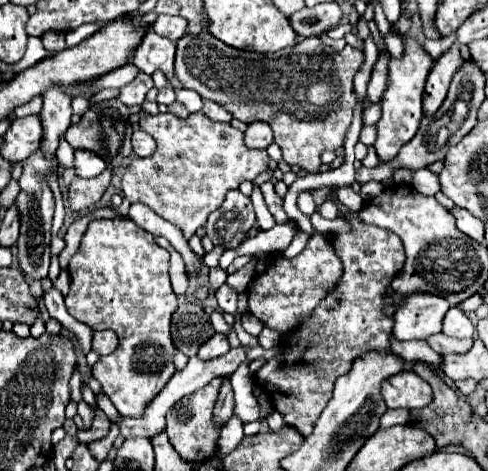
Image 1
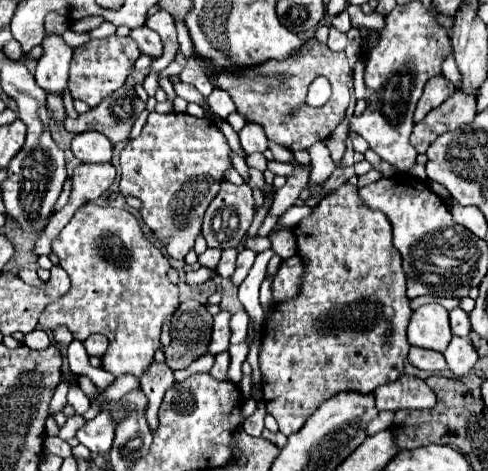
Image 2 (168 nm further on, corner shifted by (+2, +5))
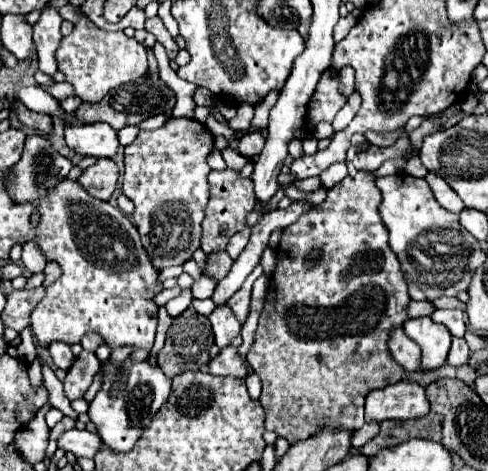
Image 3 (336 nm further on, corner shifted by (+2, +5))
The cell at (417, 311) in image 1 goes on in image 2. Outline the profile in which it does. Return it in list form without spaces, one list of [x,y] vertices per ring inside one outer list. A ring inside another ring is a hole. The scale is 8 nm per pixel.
[[[437,302],[425,304],[411,314],[411,322],[407,328],[409,344],[443,352],[451,336],[453,334],[449,328],[449,312]]]

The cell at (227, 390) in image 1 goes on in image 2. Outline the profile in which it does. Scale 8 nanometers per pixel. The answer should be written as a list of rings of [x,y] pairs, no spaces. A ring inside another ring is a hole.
[[[221,352],[221,354],[215,356],[215,364],[209,370],[209,374],[217,380],[229,380],[227,370],[229,370],[229,352]]]

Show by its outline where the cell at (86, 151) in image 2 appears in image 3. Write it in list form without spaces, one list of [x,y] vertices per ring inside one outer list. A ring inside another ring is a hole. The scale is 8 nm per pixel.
[[[73,124],[65,128],[65,140],[81,156],[113,158],[119,150],[117,132],[107,124]]]

